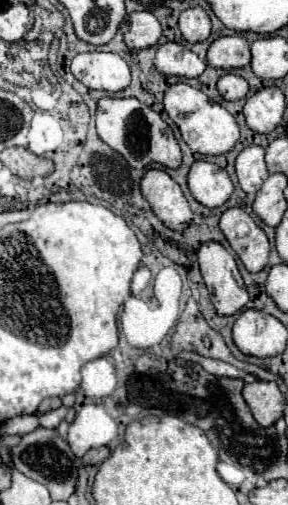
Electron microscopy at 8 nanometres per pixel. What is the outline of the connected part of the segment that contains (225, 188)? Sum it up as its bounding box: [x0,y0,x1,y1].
[189,162,233,208]

